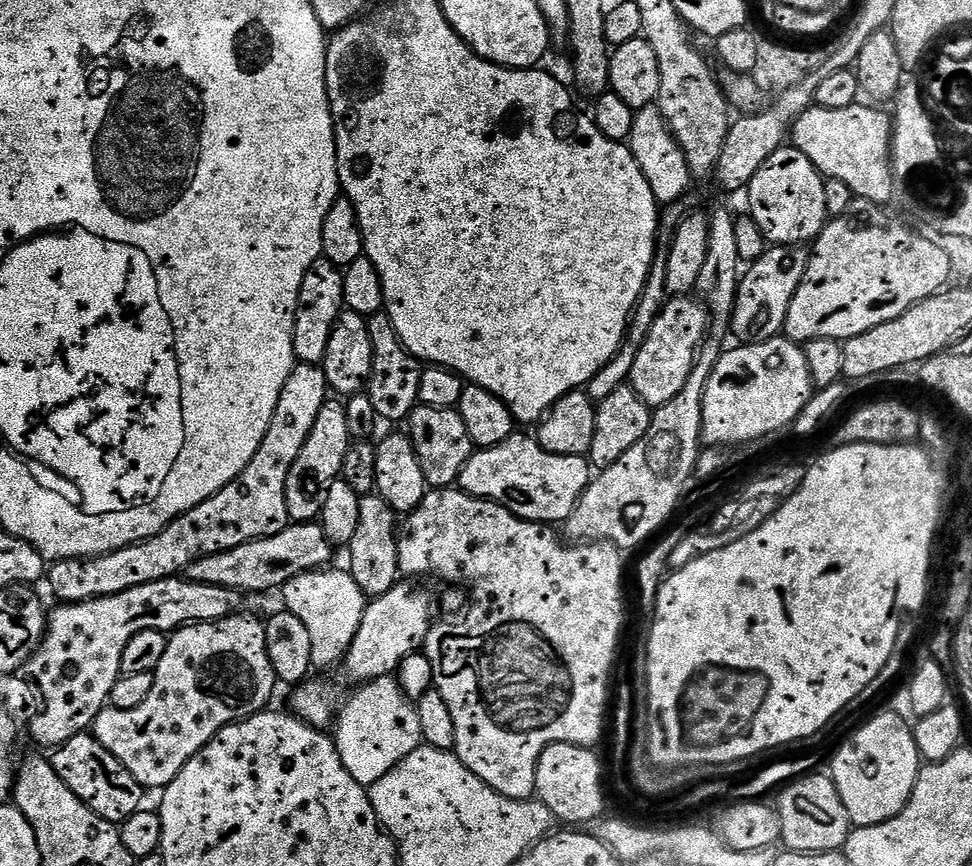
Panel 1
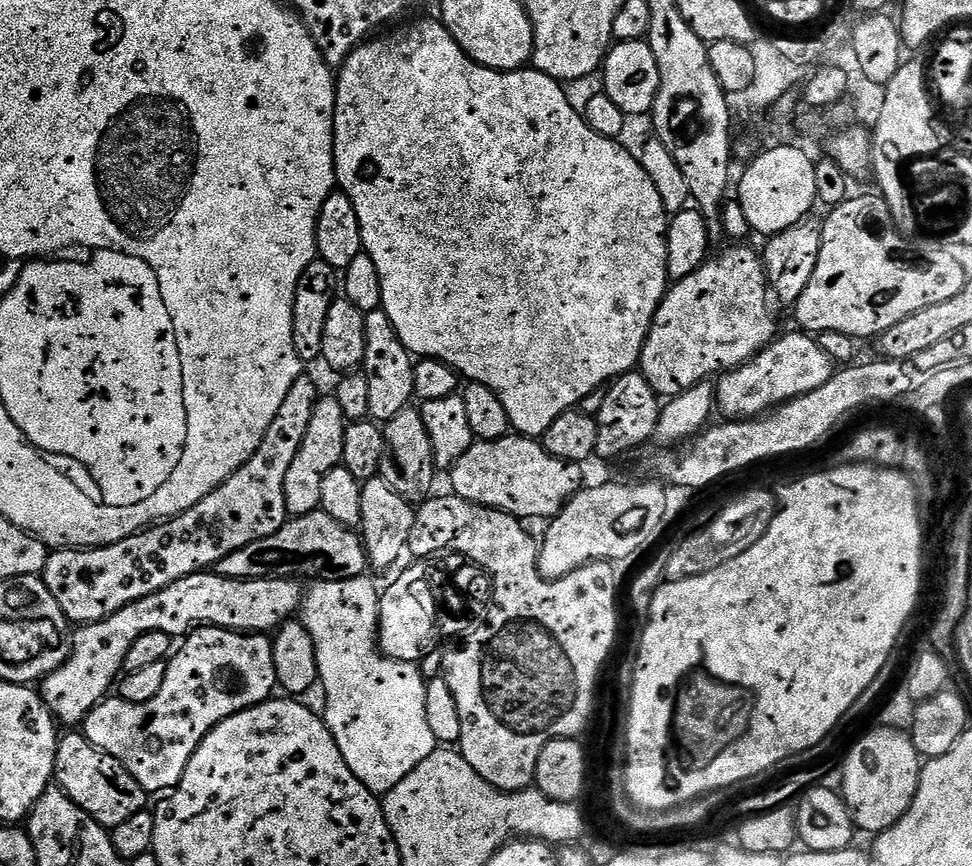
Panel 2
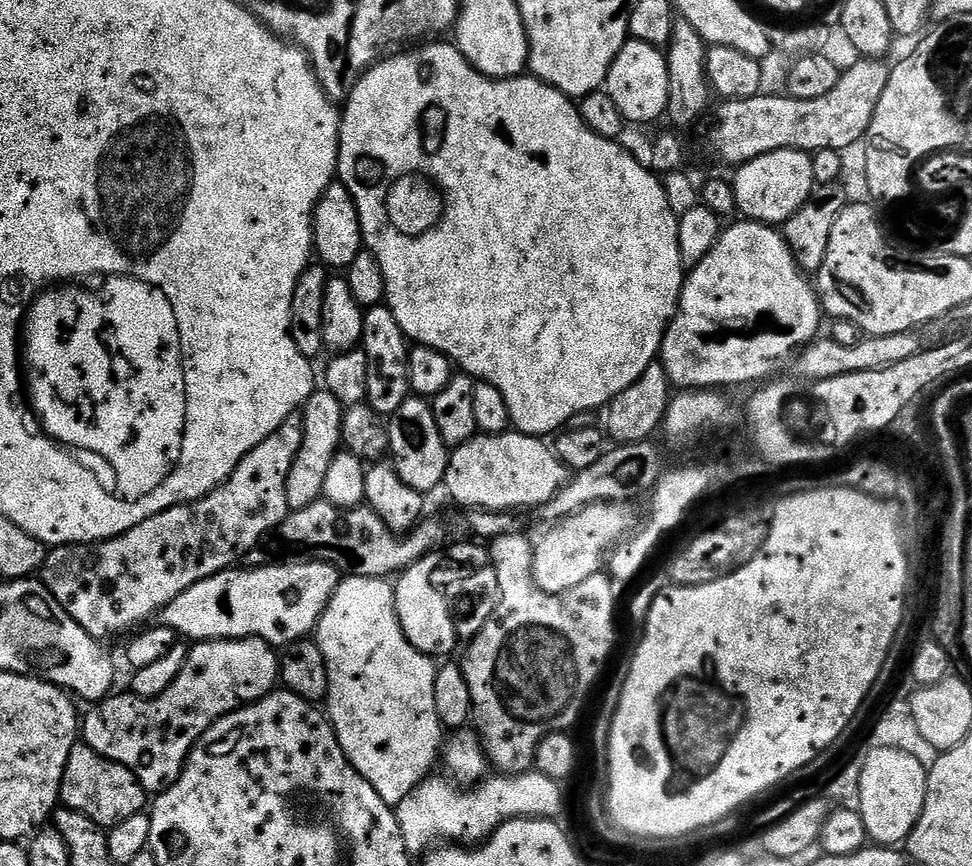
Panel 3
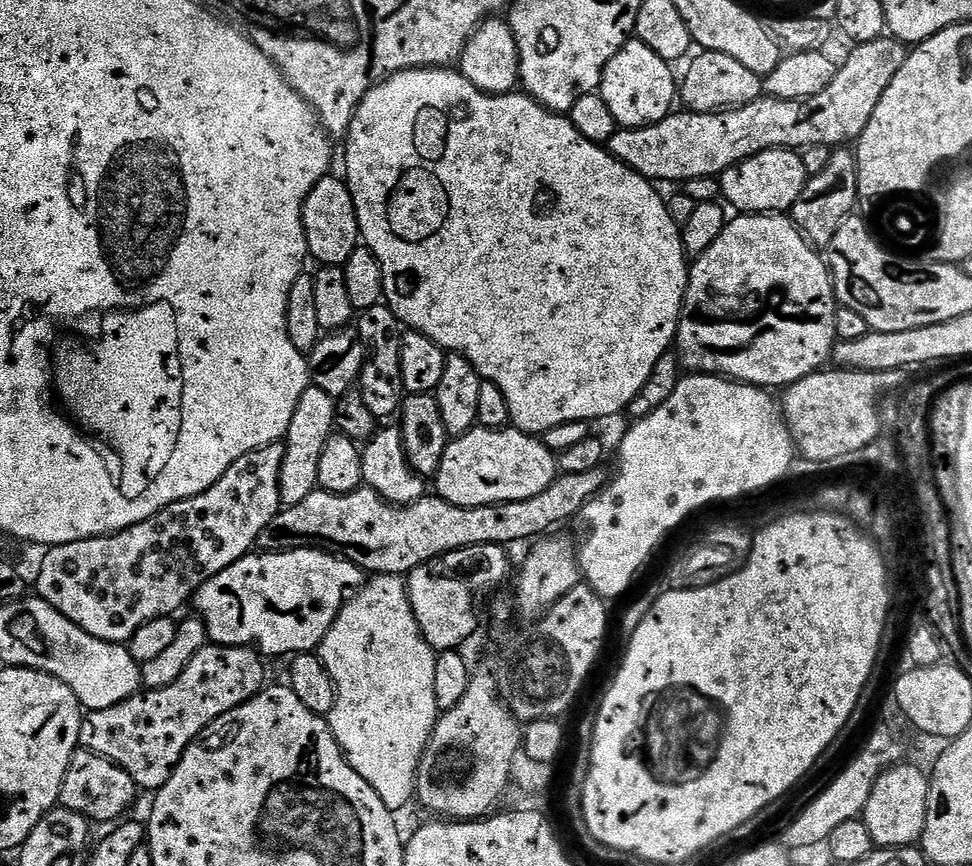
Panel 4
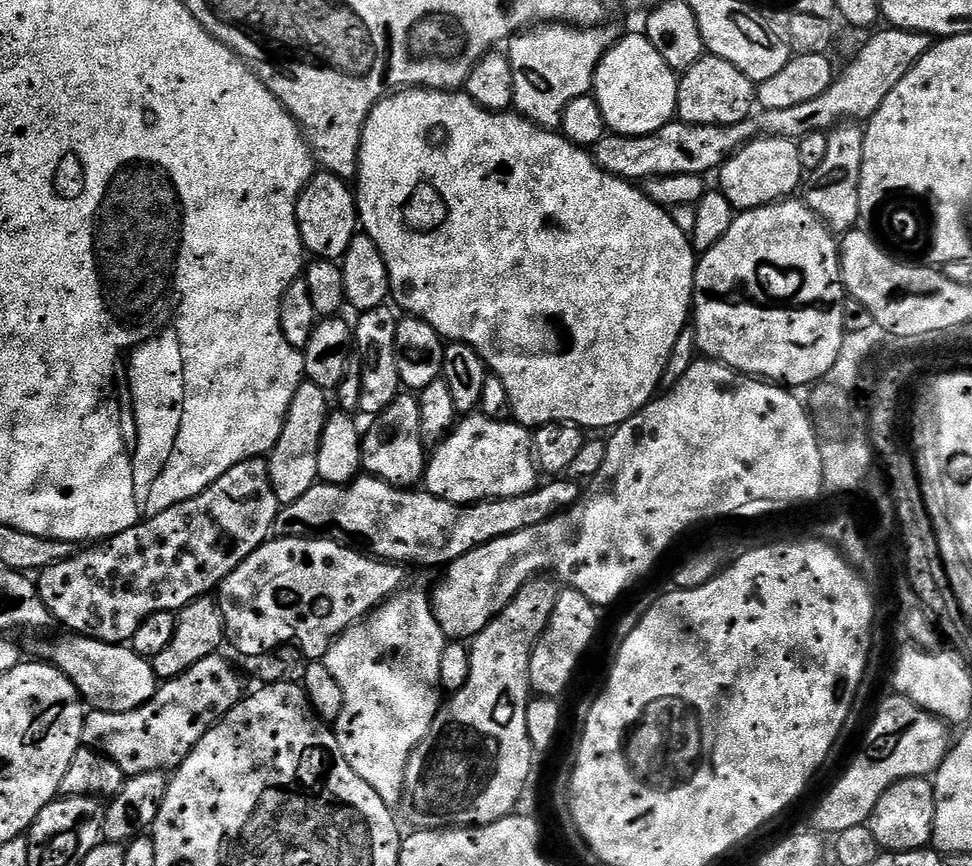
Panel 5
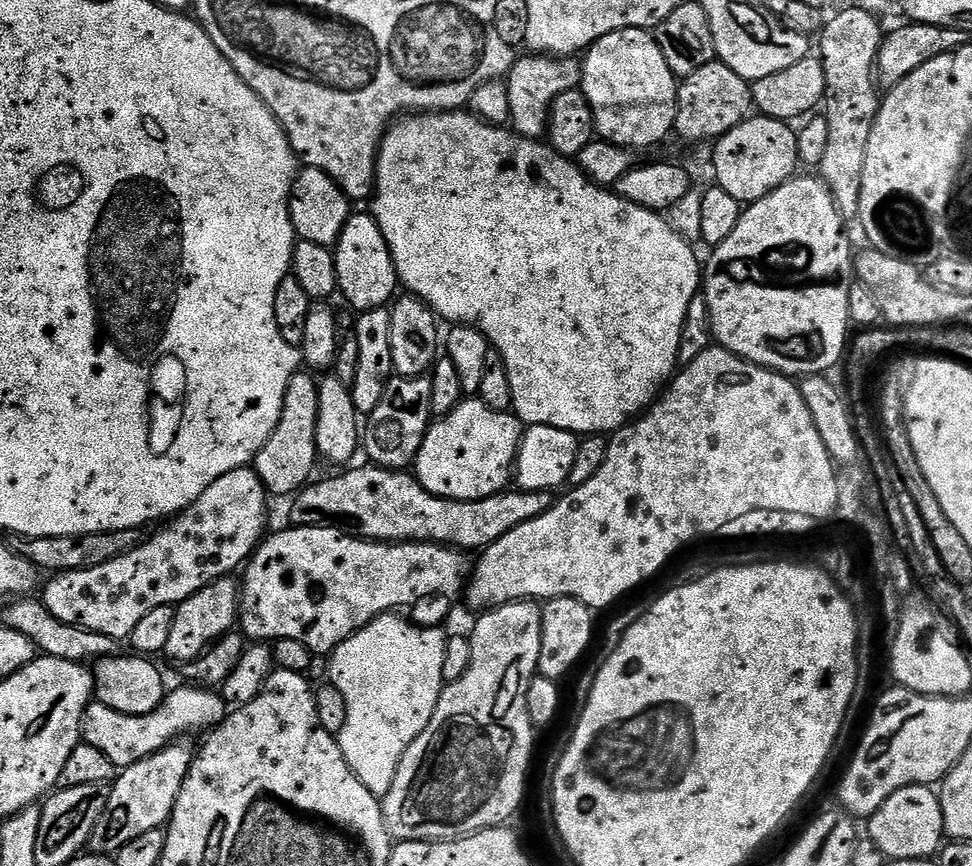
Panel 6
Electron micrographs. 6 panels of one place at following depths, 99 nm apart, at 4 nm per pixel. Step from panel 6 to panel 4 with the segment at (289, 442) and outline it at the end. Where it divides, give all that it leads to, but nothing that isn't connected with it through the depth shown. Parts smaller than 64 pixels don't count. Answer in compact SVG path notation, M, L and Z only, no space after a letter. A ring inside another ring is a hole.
M309 386L302 398L298 398L298 406L294 410L294 418L290 418L288 432L282 441L284 457L280 467L280 502L284 508L298 506L305 498L318 488L318 462L322 459L322 450L326 450L326 442L334 435L336 400L326 390Z

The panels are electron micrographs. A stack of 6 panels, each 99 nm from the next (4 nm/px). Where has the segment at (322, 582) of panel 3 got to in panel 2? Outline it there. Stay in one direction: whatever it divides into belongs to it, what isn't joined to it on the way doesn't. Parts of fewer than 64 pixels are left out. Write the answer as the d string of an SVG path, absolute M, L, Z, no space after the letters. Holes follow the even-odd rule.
M212 570L196 572L163 588L161 592L132 602L110 618L77 627L68 661L45 676L38 691L61 725L83 725L90 710L94 710L94 706L113 691L118 677L124 672L130 646L134 646L142 634L164 632L173 638L184 638L197 626L203 625L234 632L268 634L299 613L302 603L300 584L301 581L296 578L231 580L217 576Z

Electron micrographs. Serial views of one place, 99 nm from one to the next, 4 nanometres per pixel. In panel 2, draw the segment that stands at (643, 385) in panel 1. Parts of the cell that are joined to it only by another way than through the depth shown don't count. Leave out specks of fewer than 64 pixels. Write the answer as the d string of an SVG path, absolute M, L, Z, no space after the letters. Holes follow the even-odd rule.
M730 246L721 256L713 255L704 261L704 265L694 274L690 274L685 280L677 280L668 289L668 293L664 296L664 301L658 306L658 310L654 314L654 322L650 326L650 334L644 343L644 349L640 355L640 363L638 371L646 378L646 382L650 382L650 386L654 386L656 395L661 398L671 398L680 396L686 390L690 390L690 386L694 386L698 382L715 377L717 374L731 372L733 368L737 368L739 364L744 364L747 360L752 360L763 349L767 348L773 340L777 339L776 332L776 316L772 313L772 308L768 305L768 296L770 297L770 285L768 282L768 274L764 271L764 261L761 253L756 252L752 248L742 248L746 246Z

